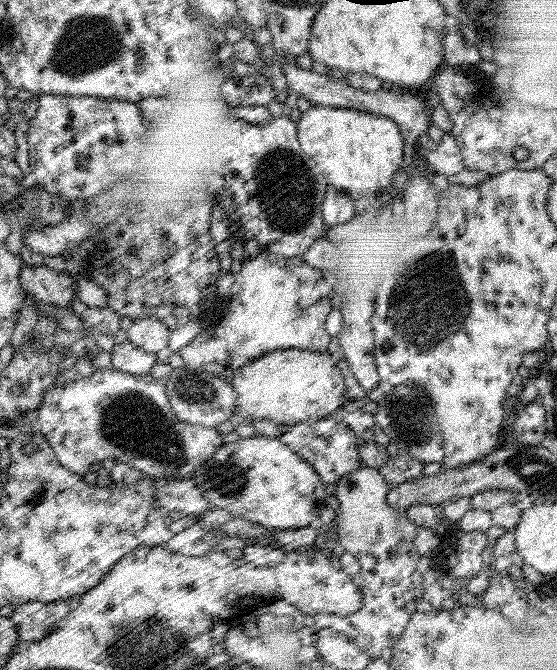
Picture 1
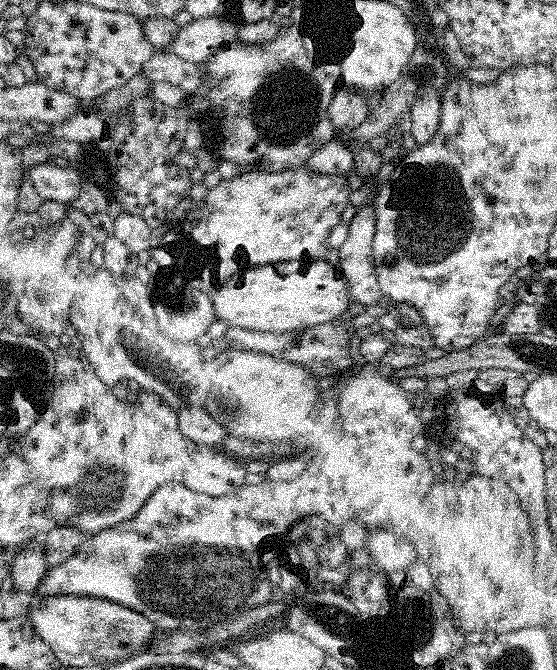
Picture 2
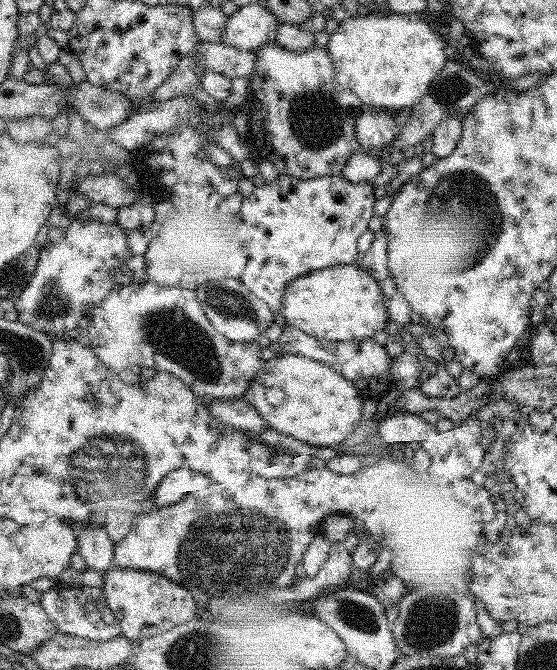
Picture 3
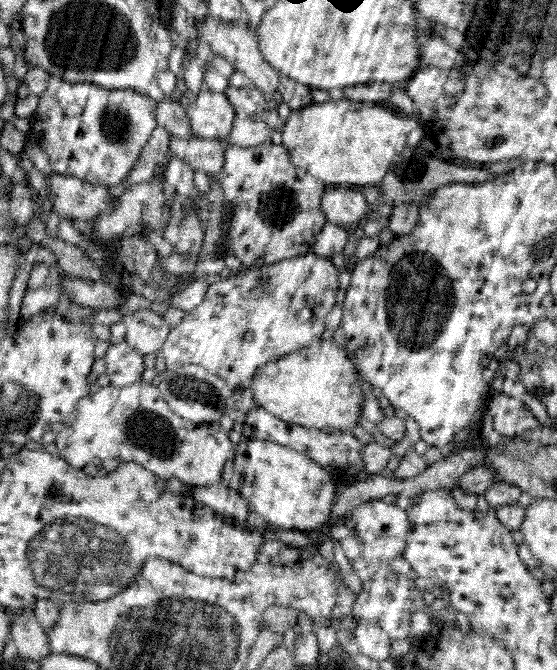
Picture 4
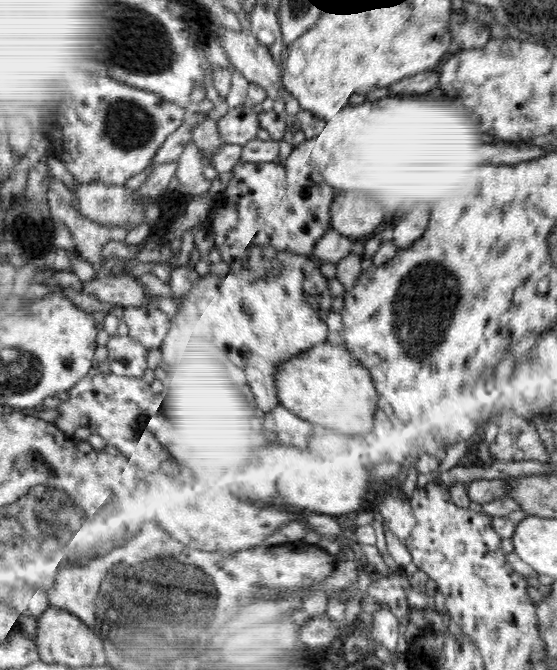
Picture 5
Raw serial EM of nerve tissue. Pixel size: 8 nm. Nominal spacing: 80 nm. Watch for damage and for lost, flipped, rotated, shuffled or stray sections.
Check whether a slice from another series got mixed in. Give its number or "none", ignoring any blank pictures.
none

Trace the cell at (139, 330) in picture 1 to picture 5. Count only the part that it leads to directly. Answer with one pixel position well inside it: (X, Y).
(148, 326)

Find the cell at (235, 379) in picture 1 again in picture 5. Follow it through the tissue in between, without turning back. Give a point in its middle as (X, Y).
(335, 391)

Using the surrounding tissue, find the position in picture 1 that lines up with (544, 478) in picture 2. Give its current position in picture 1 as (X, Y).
(531, 615)

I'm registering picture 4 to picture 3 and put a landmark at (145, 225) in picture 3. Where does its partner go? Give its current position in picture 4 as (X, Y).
(104, 322)

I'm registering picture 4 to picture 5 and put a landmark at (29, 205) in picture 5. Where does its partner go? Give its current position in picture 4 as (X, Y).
(20, 203)

